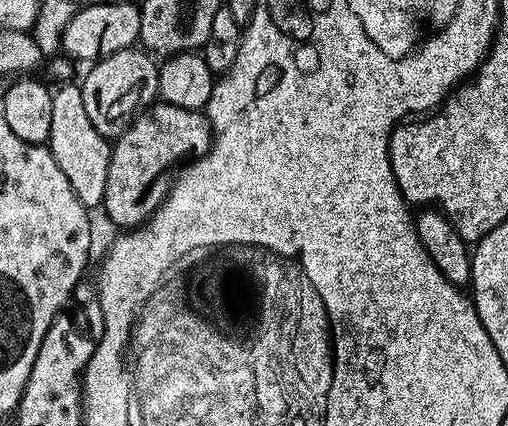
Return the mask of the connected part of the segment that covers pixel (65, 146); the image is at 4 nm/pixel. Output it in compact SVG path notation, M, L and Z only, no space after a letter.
M61 84L53 90L51 136L47 145L49 151L55 156L55 164L63 168L63 176L67 176L67 184L71 184L75 196L79 196L79 200L87 208L100 207L105 201L107 192L107 168L111 142L99 133L95 124L91 124L91 120L87 117L87 108L83 104L80 85Z

